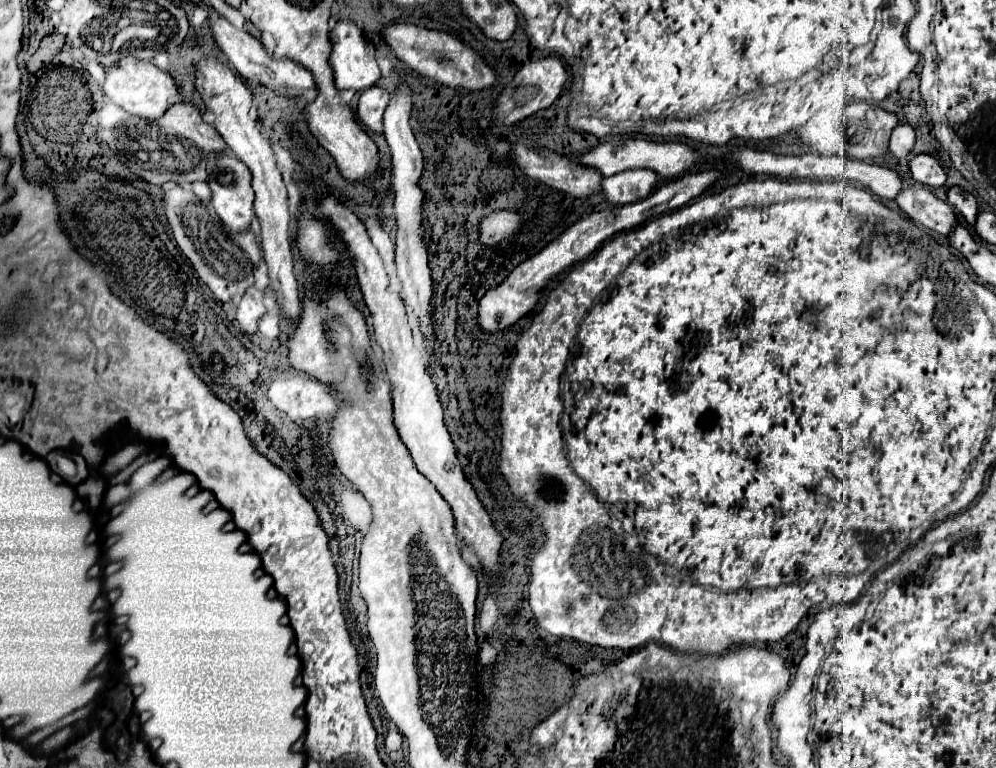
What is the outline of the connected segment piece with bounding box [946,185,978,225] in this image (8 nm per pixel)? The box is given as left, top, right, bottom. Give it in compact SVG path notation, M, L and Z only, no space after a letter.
M950 187L946 191L948 195L948 203L966 219L968 225L974 225L976 221L976 213L978 213L978 203L976 203L976 197L968 191L964 191L962 187Z

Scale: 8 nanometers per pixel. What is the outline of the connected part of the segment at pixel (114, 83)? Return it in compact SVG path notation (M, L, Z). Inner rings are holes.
M130 55L120 57L120 61L114 67L108 67L108 77L102 89L110 101L114 101L116 105L120 105L132 115L138 115L150 121L160 119L166 113L166 109L174 105L174 99L178 97L178 85L174 83L174 77L168 71L162 71L150 61L140 61Z

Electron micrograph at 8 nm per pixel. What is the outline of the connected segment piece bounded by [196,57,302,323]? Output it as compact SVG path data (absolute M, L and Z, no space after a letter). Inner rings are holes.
M202 59L196 63L196 87L206 103L206 109L214 113L214 127L224 137L228 147L250 167L252 185L256 191L256 213L262 225L262 253L268 265L268 289L272 291L280 311L290 323L300 319L302 299L298 291L298 279L294 275L294 255L290 245L290 211L288 211L288 193L282 181L282 173L276 167L270 141L262 135L258 119L252 115L252 93L246 89L244 81L224 63L222 59Z

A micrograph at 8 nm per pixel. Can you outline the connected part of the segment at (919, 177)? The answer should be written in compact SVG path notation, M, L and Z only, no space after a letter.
M918 153L910 159L910 173L912 179L922 183L924 187L940 187L946 181L946 173L940 167L940 163L928 155L928 153Z

